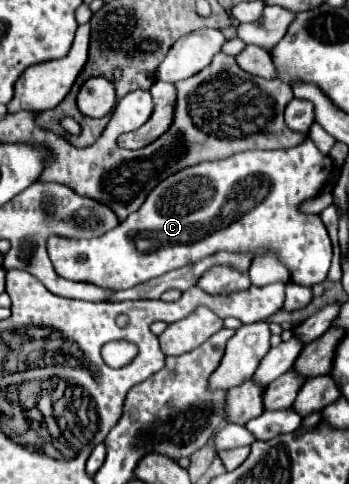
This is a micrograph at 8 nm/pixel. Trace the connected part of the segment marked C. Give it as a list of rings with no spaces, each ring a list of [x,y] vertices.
[[[310,138],[286,150],[250,150],[234,154],[226,160],[200,162],[162,180],[150,192],[142,208],[138,212],[132,212],[124,222],[118,224],[118,228],[112,228],[104,236],[90,240],[52,236],[48,240],[48,254],[56,274],[66,280],[94,282],[102,288],[126,290],[150,278],[162,276],[174,268],[194,264],[216,252],[248,252],[252,258],[260,258],[272,252],[278,262],[286,264],[290,270],[290,280],[294,284],[310,288],[318,282],[324,282],[330,268],[332,244],[320,214],[306,214],[300,210],[300,206],[302,202],[312,200],[322,192],[332,170],[332,158],[322,154]]]

